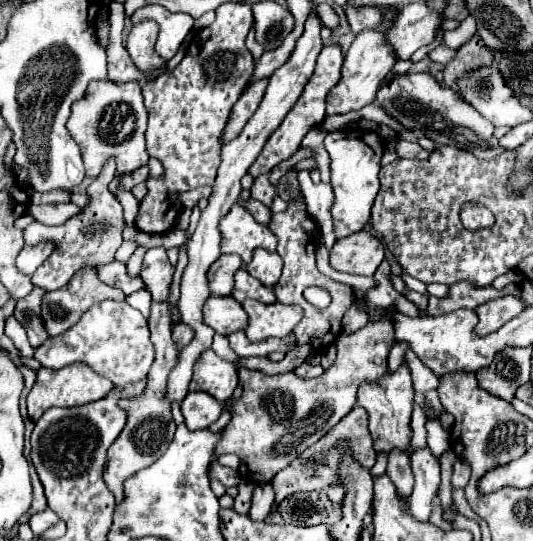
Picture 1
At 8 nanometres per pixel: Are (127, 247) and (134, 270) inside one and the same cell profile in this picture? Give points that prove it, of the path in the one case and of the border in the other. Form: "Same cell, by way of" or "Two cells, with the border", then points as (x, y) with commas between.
Two cells, with the border (126, 265), (134, 251), (138, 249)

